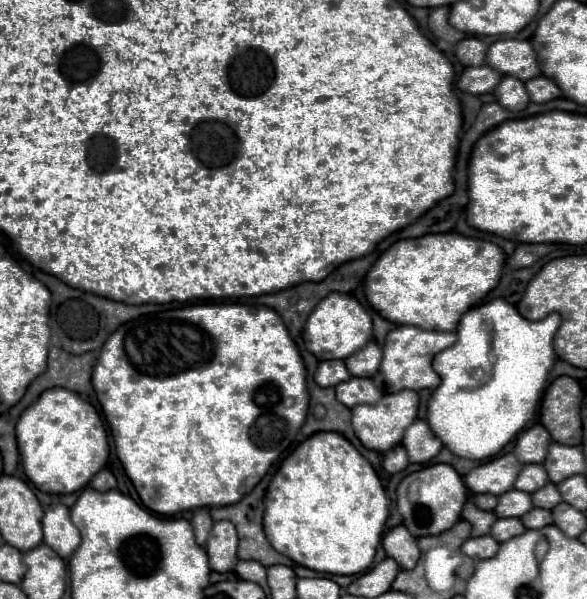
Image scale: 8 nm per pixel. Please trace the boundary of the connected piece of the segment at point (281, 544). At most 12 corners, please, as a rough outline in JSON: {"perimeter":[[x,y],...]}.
{"perimeter":[[309,436],[265,494],[271,546],[361,574],[389,516],[373,466]]}

